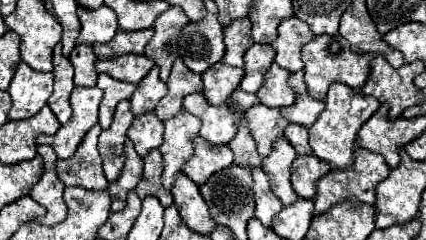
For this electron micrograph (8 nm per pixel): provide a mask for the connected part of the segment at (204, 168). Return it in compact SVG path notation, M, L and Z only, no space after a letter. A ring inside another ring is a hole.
M194 137L194 153L190 159L186 159L182 171L194 183L202 185L212 173L230 167L232 161L234 153L228 149L228 145L210 145L202 137Z

